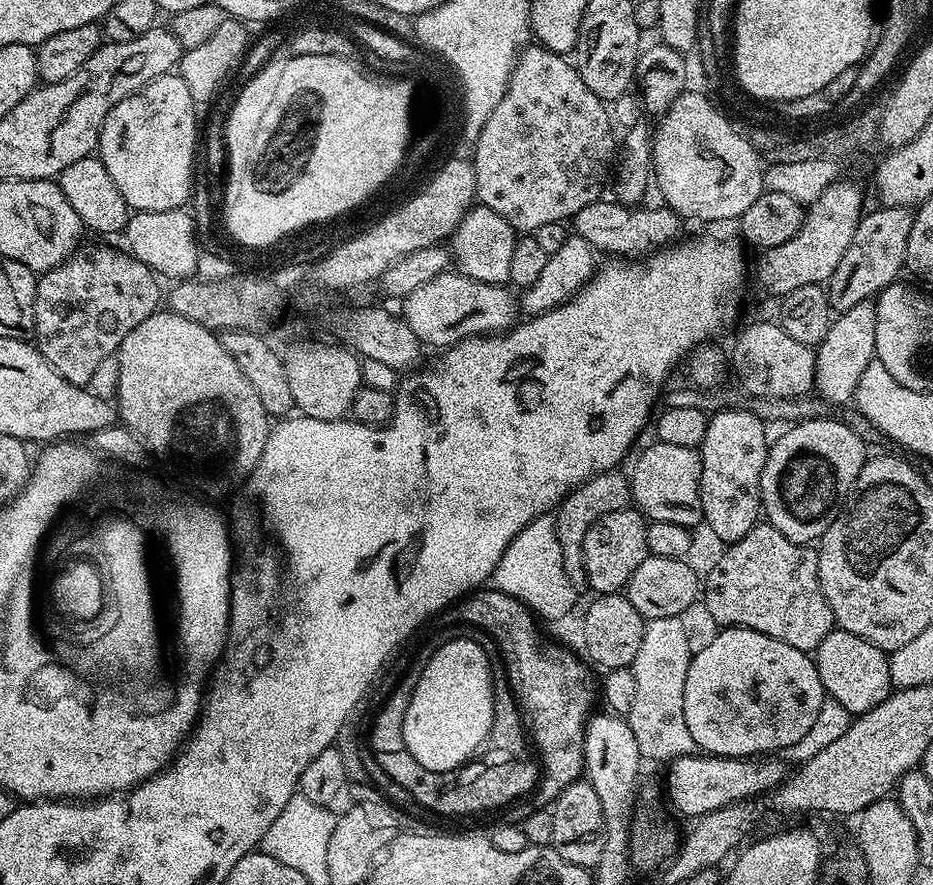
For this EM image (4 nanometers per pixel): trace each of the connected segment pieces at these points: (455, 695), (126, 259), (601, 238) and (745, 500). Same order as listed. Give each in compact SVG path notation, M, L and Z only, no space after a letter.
M460 637L446 642L422 670L410 706L406 706L406 722L402 722L404 749L414 754L426 770L453 772L468 763L476 740L483 737L484 727L491 726L493 718L494 698L486 650L469 637Z
M83 248L37 279L30 316L36 319L34 343L42 358L66 382L88 386L104 359L119 352L126 334L161 307L162 288L160 292L161 281L156 273L127 251Z
M601 198L590 202L590 206L582 206L582 210L578 210L578 214L570 221L571 231L583 238L597 253L613 252L616 255L613 257L616 258L644 258L681 239L682 220L671 208L629 206L615 199L612 200Z
M747 407L725 408L709 419L706 438L700 443L703 523L723 542L741 540L761 519L760 483L770 447L770 435L764 428L766 421Z

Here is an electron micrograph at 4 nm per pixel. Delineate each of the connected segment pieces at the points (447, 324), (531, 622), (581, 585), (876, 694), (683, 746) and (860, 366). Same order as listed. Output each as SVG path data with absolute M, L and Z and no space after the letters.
M449 270L403 297L402 317L421 345L433 344L436 350L451 348L471 336L503 334L517 323L518 304L508 290L499 284L470 278L459 270Z
M499 590L484 591L473 591L455 605L454 611L458 618L456 620L464 626L481 628L486 634L495 638L500 654L504 658L504 669L513 696L516 700L524 700L524 704L528 704L528 720L532 720L532 727L528 732L534 745L535 755L538 757L540 771L538 787L530 796L531 807L548 808L556 803L562 790L566 790L566 786L570 786L575 780L581 779L584 772L584 732L588 729L590 713L593 711L592 703L598 700L598 684L597 681L596 684L592 681L592 676L588 673L589 665L583 659L580 661L574 653L567 652L564 648L551 648L550 645L540 641L540 632L536 629L537 617L529 612L525 604Z
M620 470L600 472L597 476L591 476L585 484L579 484L573 492L569 492L560 501L554 512L556 533L558 534L558 546L562 546L562 566L566 566L566 578L577 590L588 588L588 579L584 569L584 543L586 542L586 530L598 522L606 514L614 510L622 510L633 503L632 486L627 475Z
M833 630L822 638L814 653L818 678L822 678L825 693L831 699L837 700L850 714L859 714L866 710L874 710L887 698L894 688L894 668L889 657L878 646L866 642L866 638L858 638L858 634L850 634L843 630Z
M681 617L652 619L645 623L642 644L635 655L635 662L631 664L635 680L634 705L626 717L628 725L634 733L634 740L643 759L664 760L671 762L678 757L691 756L697 751L694 738L686 727L684 694L686 671L693 658L692 645L688 632L684 628L685 621Z
M871 299L858 302L858 306L850 306L850 310L839 313L833 319L830 330L826 330L826 338L822 338L816 354L815 391L819 399L829 406L844 404L853 399L858 381L866 366L876 359L876 338L880 326L878 308Z

